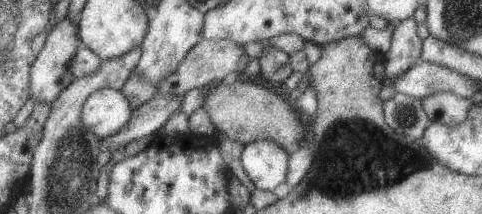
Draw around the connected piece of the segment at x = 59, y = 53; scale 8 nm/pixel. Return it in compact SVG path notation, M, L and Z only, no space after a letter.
M66 16L51 28L46 45L37 54L37 61L31 70L31 93L36 99L35 103L55 102L67 87L78 80L73 74L73 61L82 46L78 18Z

